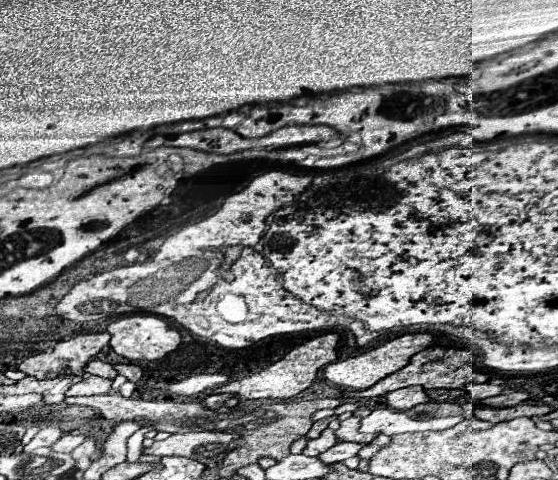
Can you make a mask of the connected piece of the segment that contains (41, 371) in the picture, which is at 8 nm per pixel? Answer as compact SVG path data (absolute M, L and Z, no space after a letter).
M84 333L72 339L58 341L52 351L26 357L18 371L36 379L52 379L56 375L84 377L84 369L90 359L96 359L104 345L108 345L108 333Z

